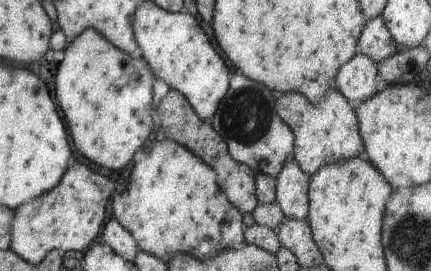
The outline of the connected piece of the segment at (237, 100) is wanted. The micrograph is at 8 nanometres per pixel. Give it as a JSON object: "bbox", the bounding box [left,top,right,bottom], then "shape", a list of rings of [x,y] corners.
{"bbox":[211,71,294,175],"shape":[[[241,71],[232,77],[232,87],[211,119],[213,129],[227,143],[228,152],[235,161],[248,165],[256,174],[276,175],[283,169],[294,151],[293,129],[281,119],[273,93],[258,81],[251,81]]]}

